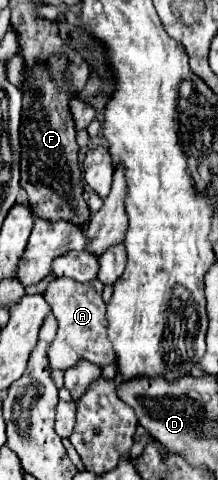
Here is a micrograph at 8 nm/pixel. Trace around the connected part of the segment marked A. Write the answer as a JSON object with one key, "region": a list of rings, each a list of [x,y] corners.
{"region":[[[58,278],[52,280],[44,292],[44,298],[48,300],[54,318],[58,320],[58,332],[48,348],[48,364],[50,370],[62,370],[76,366],[80,360],[88,360],[92,364],[98,364],[104,368],[112,362],[114,350],[108,340],[108,320],[104,320],[104,308],[102,302],[102,282],[90,280],[90,282],[76,282],[70,278]]]}

